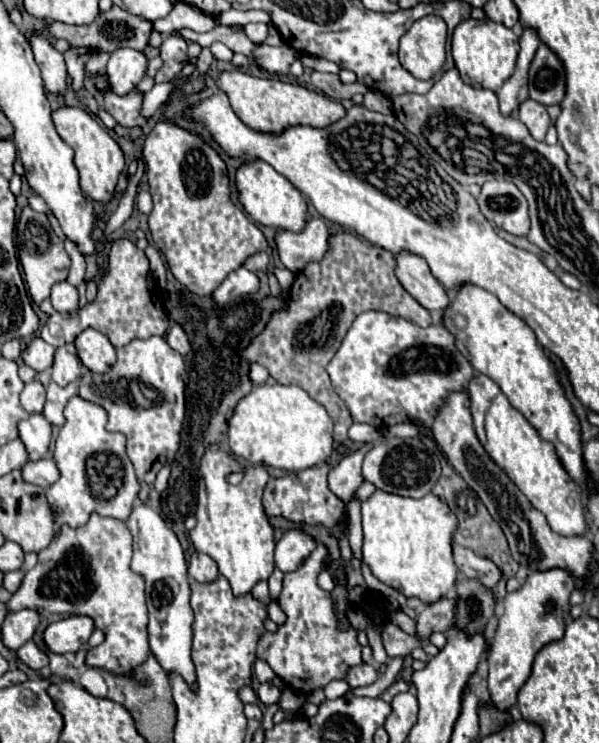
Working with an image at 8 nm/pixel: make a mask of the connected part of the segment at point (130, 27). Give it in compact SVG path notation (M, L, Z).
M112 7L106 13L100 13L90 25L66 25L66 23L50 23L50 35L56 39L68 39L72 47L92 47L100 51L116 51L120 47L130 47L136 51L144 51L148 45L148 37L152 33L152 25L136 15L130 15L128 11L120 7Z

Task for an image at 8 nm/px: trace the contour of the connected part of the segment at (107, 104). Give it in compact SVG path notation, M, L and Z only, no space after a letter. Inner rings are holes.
M98 71L96 75L90 77L94 81L94 89L102 97L104 109L116 119L116 123L120 123L122 127L144 127L148 123L148 119L140 113L144 99L144 93L140 89L132 89L126 95L116 95L112 93L104 71Z

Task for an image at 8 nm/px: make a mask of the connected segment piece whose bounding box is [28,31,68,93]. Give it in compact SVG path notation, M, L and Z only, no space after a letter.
M32 31L28 35L28 43L34 51L34 57L36 57L36 63L42 71L42 79L44 79L44 85L48 91L52 93L62 93L68 89L66 85L66 65L64 65L64 57L62 53L58 53L54 49L54 45L38 31Z

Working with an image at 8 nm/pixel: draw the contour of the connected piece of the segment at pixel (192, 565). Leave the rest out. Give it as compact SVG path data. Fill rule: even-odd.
M192 553L190 561L188 561L188 577L202 581L202 583L214 581L218 577L218 567L212 557L208 557L204 553Z

